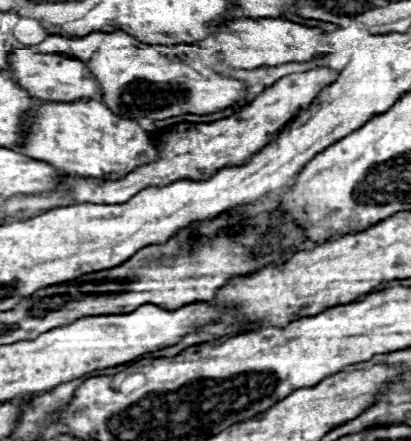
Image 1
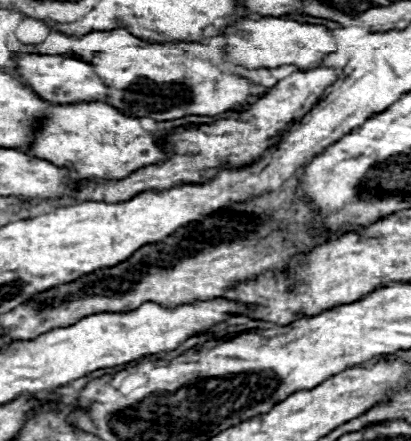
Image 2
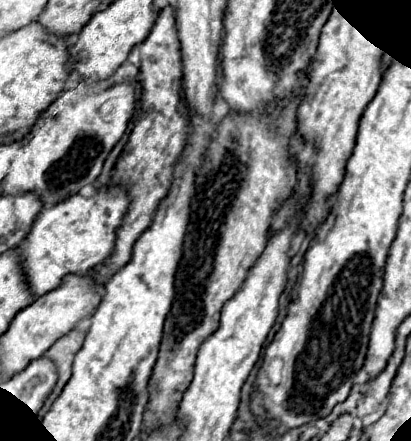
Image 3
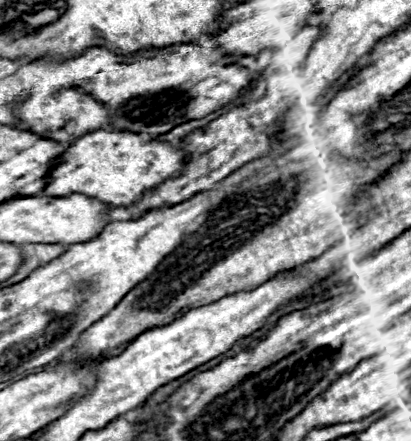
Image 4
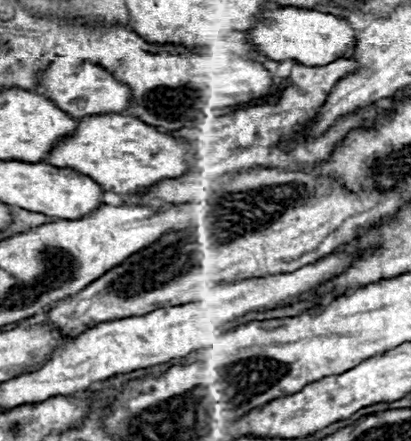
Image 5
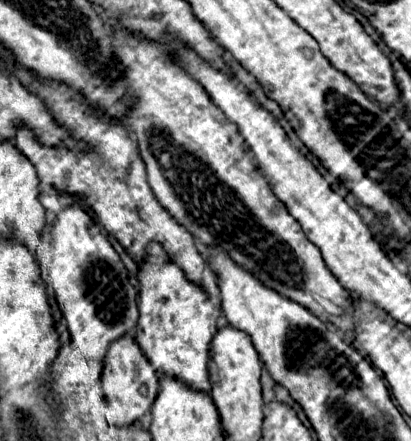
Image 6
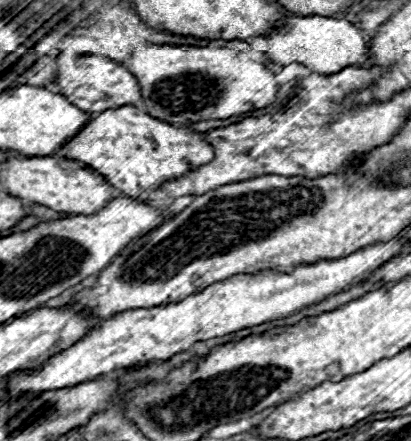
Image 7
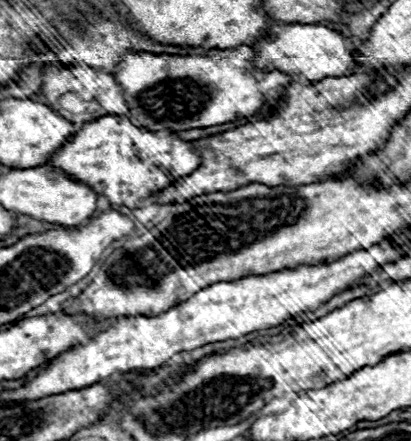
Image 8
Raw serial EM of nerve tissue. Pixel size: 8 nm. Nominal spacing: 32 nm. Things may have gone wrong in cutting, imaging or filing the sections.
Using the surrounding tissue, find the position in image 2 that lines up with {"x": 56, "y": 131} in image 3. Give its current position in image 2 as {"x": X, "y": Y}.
{"x": 175, "y": 62}

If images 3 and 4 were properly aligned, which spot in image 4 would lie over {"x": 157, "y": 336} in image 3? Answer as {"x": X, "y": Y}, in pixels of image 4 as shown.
{"x": 116, "y": 297}

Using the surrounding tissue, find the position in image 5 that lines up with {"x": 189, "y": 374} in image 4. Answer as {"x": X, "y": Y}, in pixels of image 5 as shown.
{"x": 137, "y": 370}

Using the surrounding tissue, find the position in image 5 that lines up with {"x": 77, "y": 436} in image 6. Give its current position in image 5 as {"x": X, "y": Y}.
{"x": 58, "y": 22}

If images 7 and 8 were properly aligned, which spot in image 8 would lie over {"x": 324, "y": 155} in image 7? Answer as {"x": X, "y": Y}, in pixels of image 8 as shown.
{"x": 305, "y": 163}

